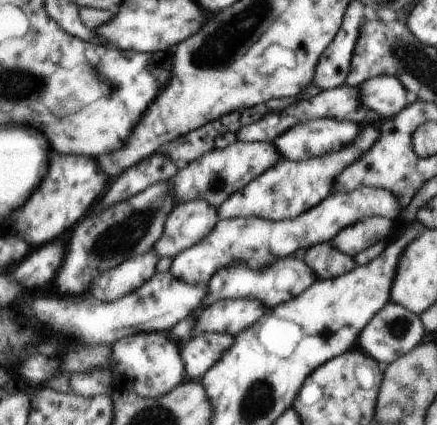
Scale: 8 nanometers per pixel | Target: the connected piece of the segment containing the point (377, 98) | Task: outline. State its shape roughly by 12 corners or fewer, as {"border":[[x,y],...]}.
{"border":[[391,76],[357,88],[359,105],[380,119],[394,117],[411,100]]}

